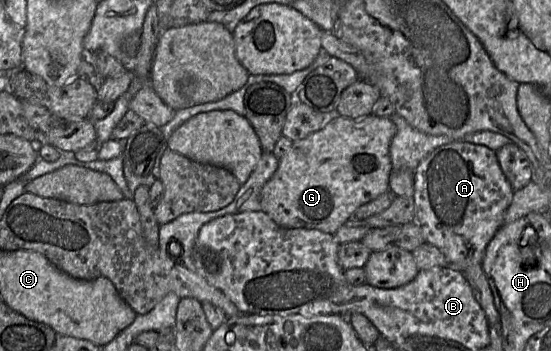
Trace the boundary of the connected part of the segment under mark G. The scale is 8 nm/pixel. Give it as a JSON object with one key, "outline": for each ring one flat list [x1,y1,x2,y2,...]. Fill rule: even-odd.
{"outline":[[370,114,361,119,339,115,332,118,319,130,294,141,287,153,279,159,276,171,261,189,261,210,284,228,317,229,334,234,352,218,358,207,389,190,392,171,389,147,395,133,396,126,389,117]]}

